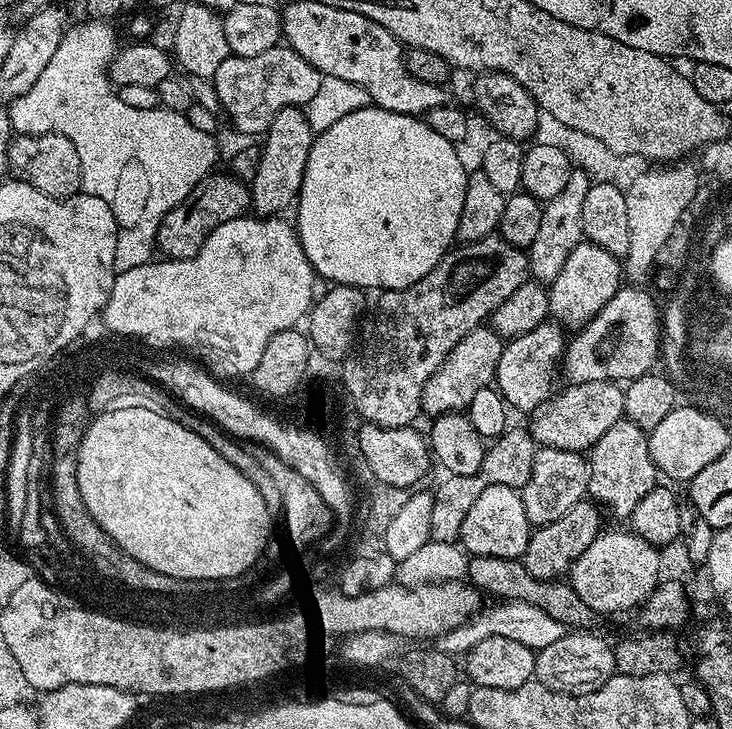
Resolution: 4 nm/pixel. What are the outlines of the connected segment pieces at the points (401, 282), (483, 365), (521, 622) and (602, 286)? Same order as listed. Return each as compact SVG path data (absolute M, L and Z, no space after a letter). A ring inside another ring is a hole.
M375 106L354 110L354 114L346 114L346 118L338 118L338 122L334 122L334 126L319 133L309 152L300 193L294 204L296 234L300 237L302 250L317 277L329 281L333 285L349 284L352 288L361 290L405 288L414 286L414 282L418 282L418 278L426 278L426 274L430 274L430 270L434 270L434 266L438 266L438 262L457 243L458 218L462 214L462 202L466 202L466 182L469 169L464 168L464 164L456 152L459 152L457 145L446 142L446 138L442 138L442 134L430 130L427 119L398 114L394 110L382 110Z
M488 326L478 327L462 338L438 371L424 384L423 396L420 399L421 411L426 416L428 414L428 417L435 418L467 409L478 390L487 387L495 379L498 359L504 345L503 337Z
M506 600L495 603L492 607L494 608L485 607L475 616L471 616L462 626L439 637L438 648L452 657L460 658L471 648L478 646L478 642L497 636L498 638L510 638L513 642L522 642L522 646L530 646L534 650L539 650L558 642L558 638L562 638L565 634L566 627L562 622L546 614L546 610L538 610L538 606L530 606L530 602Z
M582 242L570 250L570 258L562 265L562 274L554 278L548 288L548 311L555 323L568 330L579 330L594 319L598 310L614 298L616 291L622 287L621 257L602 250L602 246Z

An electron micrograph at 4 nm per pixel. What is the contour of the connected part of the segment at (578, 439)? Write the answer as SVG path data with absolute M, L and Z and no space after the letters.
M582 382L568 384L565 392L557 391L551 400L531 413L528 431L539 447L587 453L610 430L610 426L621 423L624 416L624 388L619 383Z

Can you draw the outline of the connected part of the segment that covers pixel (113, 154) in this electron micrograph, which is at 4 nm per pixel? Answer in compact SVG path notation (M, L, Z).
M88 18L85 24L76 24L65 31L62 42L58 46L58 50L54 50L54 58L50 58L50 62L46 65L46 70L42 70L42 74L38 77L38 82L34 82L34 86L30 86L30 90L26 90L26 94L22 94L18 101L20 107L20 116L18 114L12 116L12 127L17 133L25 136L45 136L51 132L62 134L66 138L70 138L70 142L74 142L74 150L78 150L78 154L82 158L82 188L87 195L102 198L102 202L106 202L106 206L110 206L110 210L116 219L116 227L120 233L116 241L116 249L114 250L114 266L117 273L126 270L134 270L134 266L142 266L149 263L153 259L152 252L157 251L156 235L160 229L162 218L166 218L166 214L170 214L170 210L174 210L174 206L178 206L181 202L191 194L194 186L198 186L198 182L202 182L202 178L206 178L215 168L216 164L216 140L208 132L203 132L196 124L191 124L189 118L183 112L176 112L173 108L151 108L150 110L137 110L135 106L126 106L126 102L122 102L122 98L114 91L113 85L108 78L108 65L113 56L118 51L118 43L112 34L111 23L105 22L100 18Z

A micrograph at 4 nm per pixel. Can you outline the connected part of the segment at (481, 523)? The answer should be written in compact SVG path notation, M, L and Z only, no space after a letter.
M488 485L474 502L463 509L464 517L460 520L460 538L464 552L473 556L489 556L490 558L510 558L519 560L524 555L530 535L530 525L527 520L527 508L523 506L521 493L515 488L502 485Z

